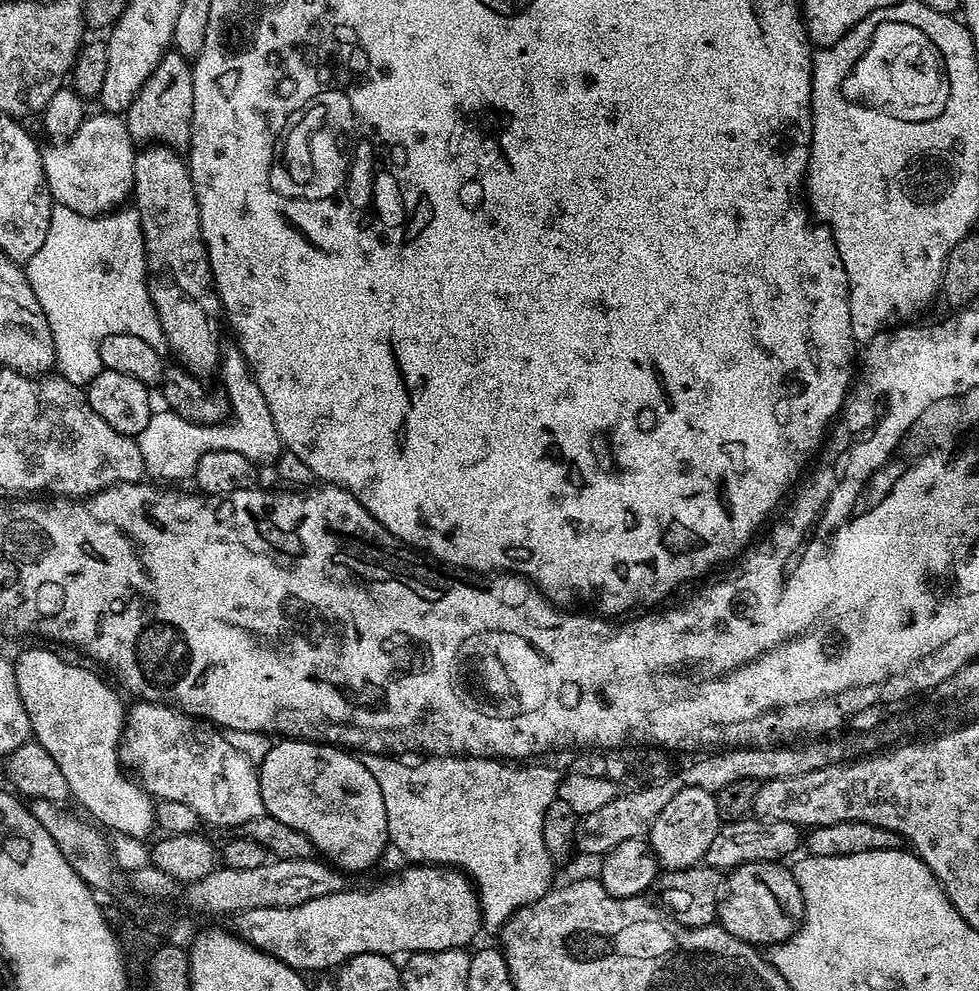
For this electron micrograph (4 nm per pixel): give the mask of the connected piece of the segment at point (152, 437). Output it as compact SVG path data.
M229 346L223 349L219 376L224 383L222 391L228 397L230 415L227 420L218 424L195 424L186 422L186 418L178 418L178 414L173 412L156 410L148 428L135 437L138 450L142 450L145 473L153 481L191 481L202 456L214 450L234 450L236 454L242 454L242 458L250 458L257 466L275 465L282 451L280 435L274 426L274 418L270 418L270 406L266 406L266 398L262 398L262 390L258 390L258 382L252 377L239 348Z

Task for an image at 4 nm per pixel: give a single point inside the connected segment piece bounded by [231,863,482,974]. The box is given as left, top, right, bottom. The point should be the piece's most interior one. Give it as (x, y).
(427, 907)

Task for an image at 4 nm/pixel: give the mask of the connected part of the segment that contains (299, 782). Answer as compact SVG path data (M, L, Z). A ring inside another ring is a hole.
M280 738L266 758L258 761L258 771L265 813L304 834L317 853L324 852L320 854L333 868L345 874L364 872L383 854L384 847L389 847L386 802L382 802L382 790L378 790L374 774L366 770L359 755L323 742Z

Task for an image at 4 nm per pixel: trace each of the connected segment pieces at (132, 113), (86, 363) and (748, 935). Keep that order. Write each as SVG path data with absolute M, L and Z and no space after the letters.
M170 50L154 66L154 72L138 90L134 102L126 113L126 123L133 141L155 142L165 148L187 149L192 133L192 115L194 114L194 82L192 64L189 57L181 52Z
M53 203L46 242L42 242L34 258L26 261L26 271L34 298L38 298L38 306L42 306L46 322L50 322L56 368L66 382L87 385L94 362L100 359L100 343L110 338L110 334L134 334L134 338L142 338L142 342L148 343L161 354L169 351L168 340L162 334L156 307L150 298L144 235L140 229L140 215L136 213L135 207L121 206L102 216L83 216L65 204Z
M767 860L746 862L731 869L722 884L718 913L720 927L753 946L771 946L789 940L804 919L804 903L791 867L784 866Z

